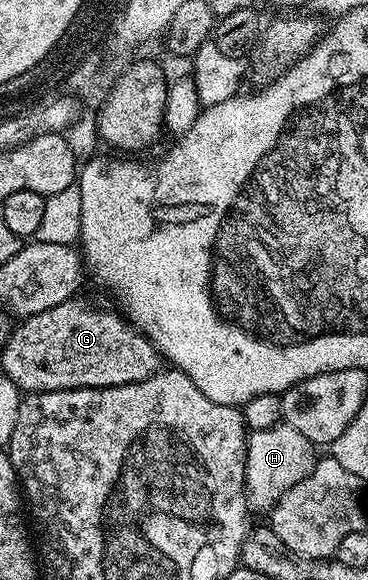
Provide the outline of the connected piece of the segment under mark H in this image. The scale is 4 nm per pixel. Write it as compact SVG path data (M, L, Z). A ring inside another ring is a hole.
M278 424L271 428L252 431L245 444L245 496L254 511L272 511L274 504L303 476L311 472L315 461L315 447L295 428Z

